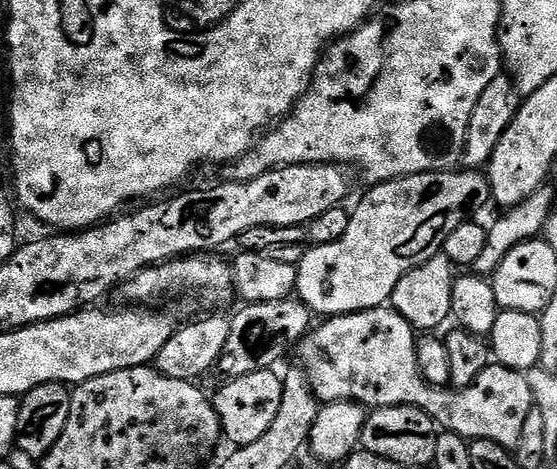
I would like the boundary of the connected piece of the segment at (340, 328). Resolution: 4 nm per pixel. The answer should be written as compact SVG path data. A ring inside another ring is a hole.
M382 307L377 309L362 310L360 313L345 314L343 316L329 317L322 322L324 325L314 330L310 335L303 338L297 346L297 357L301 362L302 368L307 374L307 378L311 380L311 384L315 390L315 396L319 398L320 402L330 403L333 401L356 401L359 405L366 407L368 410L374 411L376 409L388 409L389 407L397 407L398 405L412 405L418 409L423 409L432 419L435 420L436 426L440 430L456 433L462 437L467 438L468 442L476 441L477 439L489 439L493 443L501 443L501 447L515 450L519 445L521 439L521 431L525 431L525 419L529 419L529 411L535 408L535 400L533 399L533 391L529 387L526 376L518 369L510 369L498 363L492 363L487 366L485 371L481 371L481 375L477 375L477 379L469 387L464 389L456 389L454 387L444 387L442 385L431 385L421 375L419 364L417 363L417 351L415 350L417 344L417 331L413 328L407 320L405 320L396 309L390 307Z

